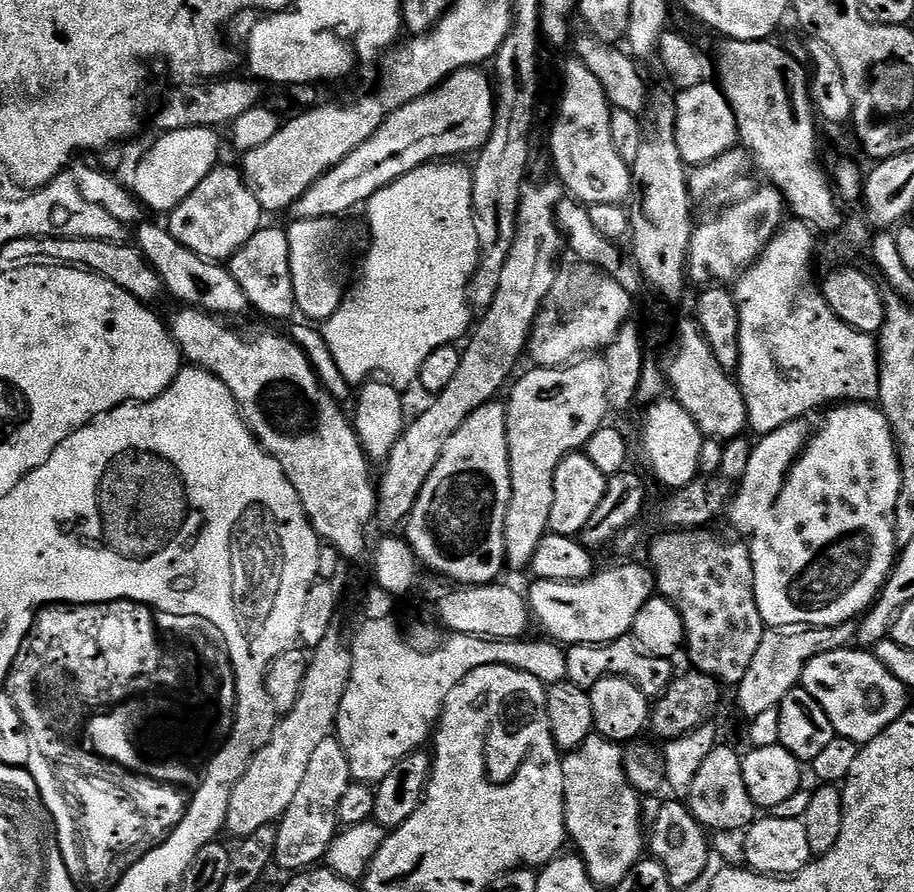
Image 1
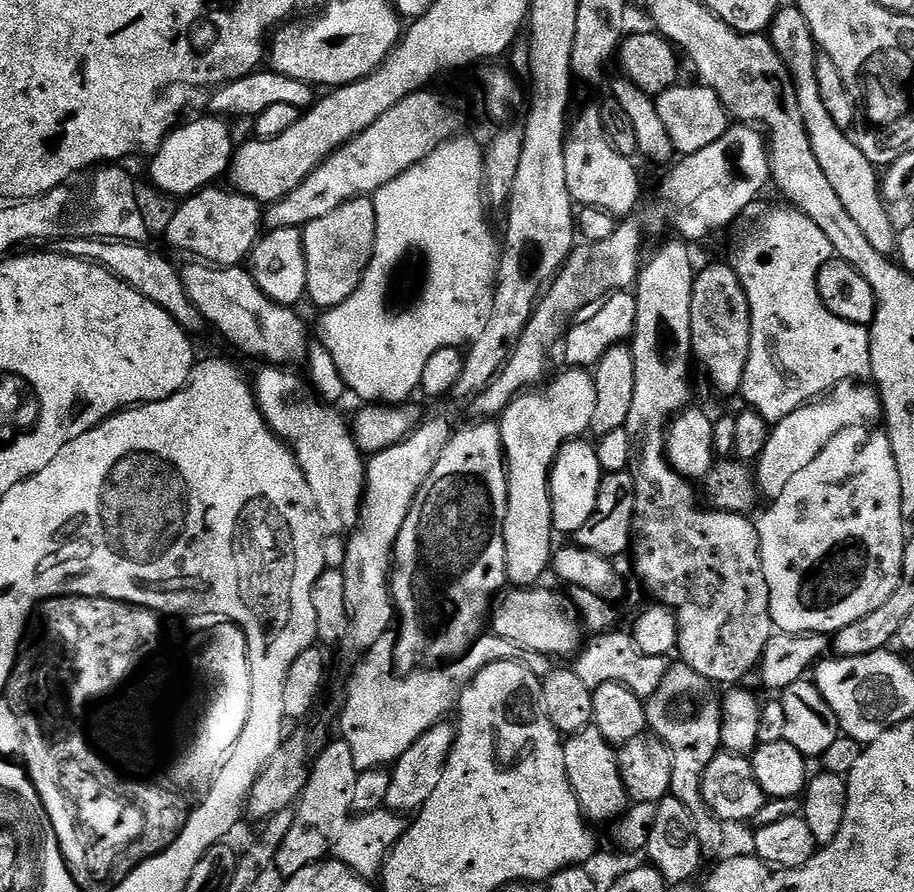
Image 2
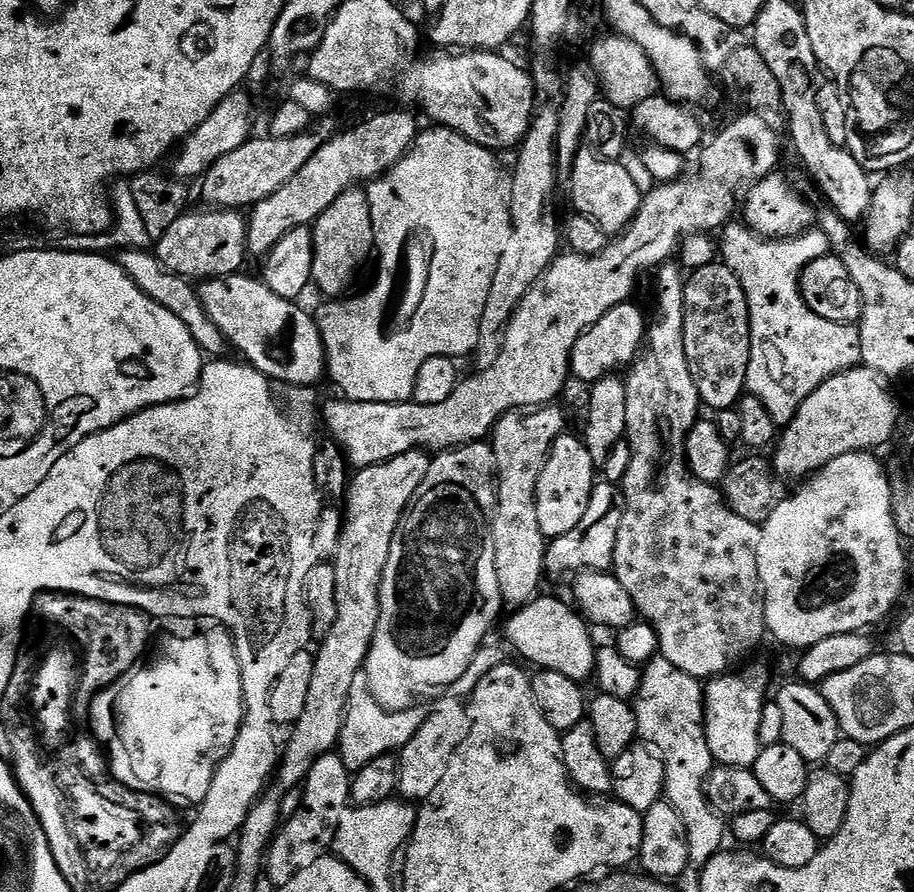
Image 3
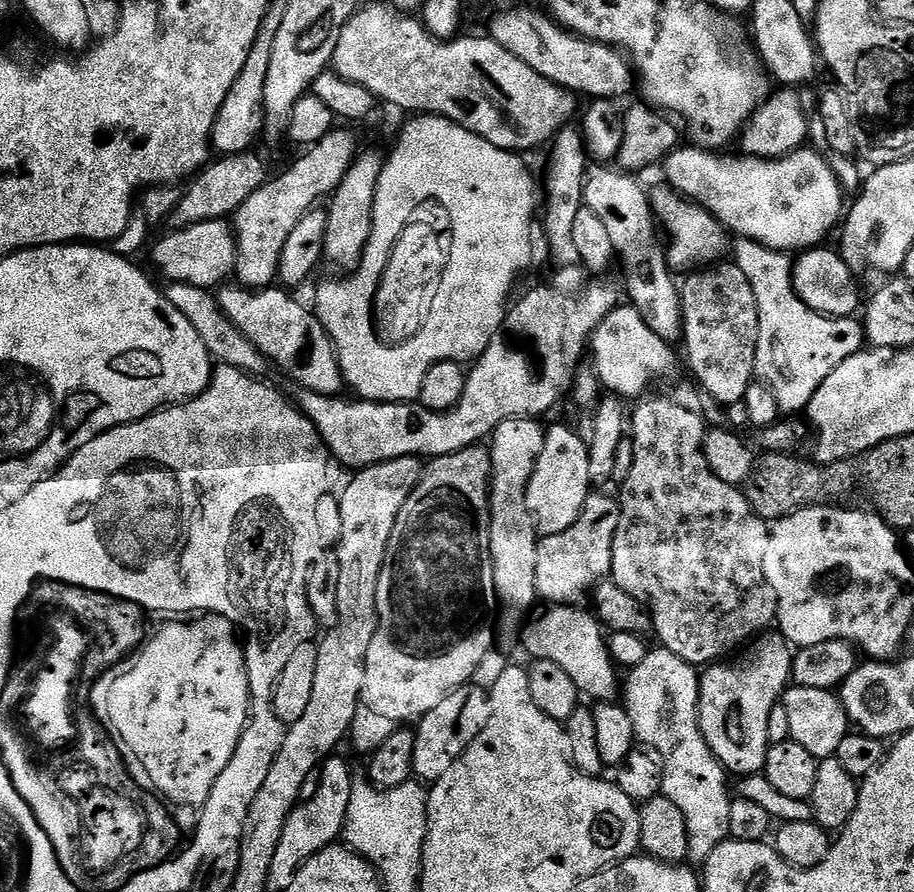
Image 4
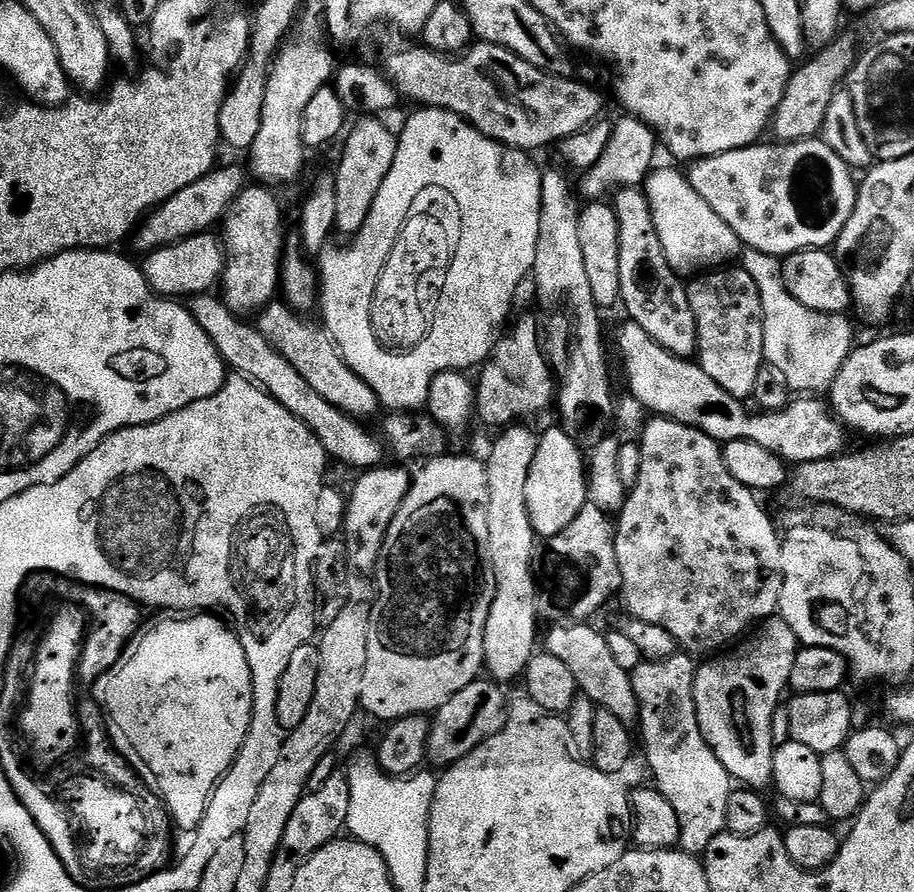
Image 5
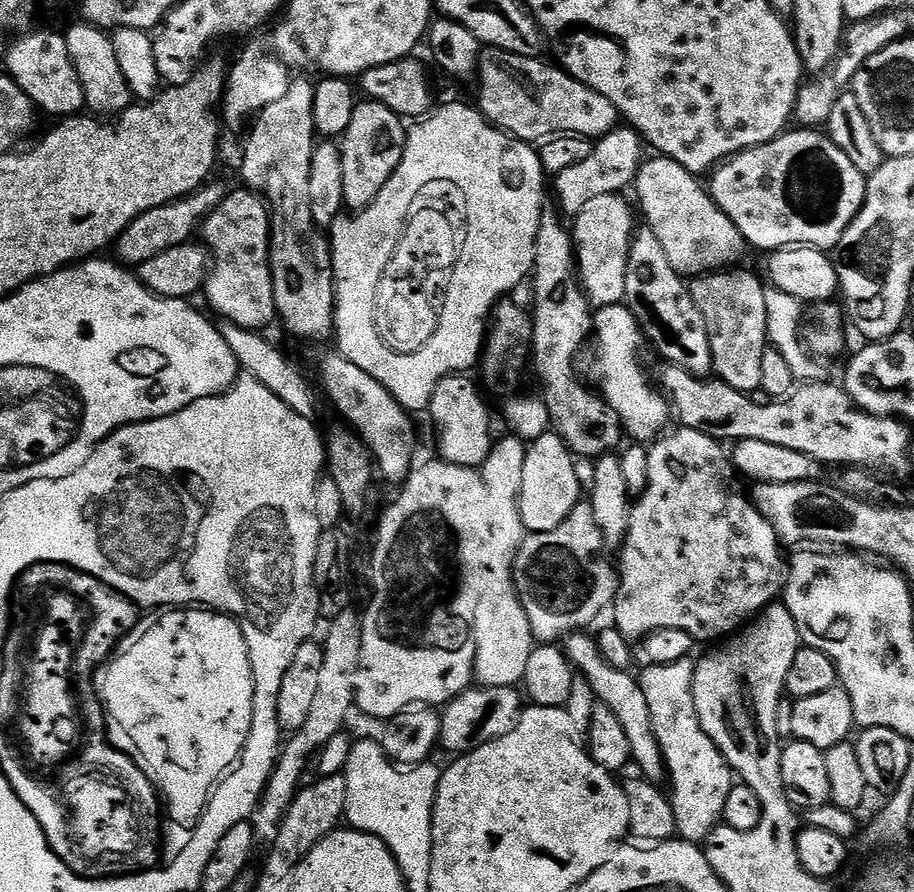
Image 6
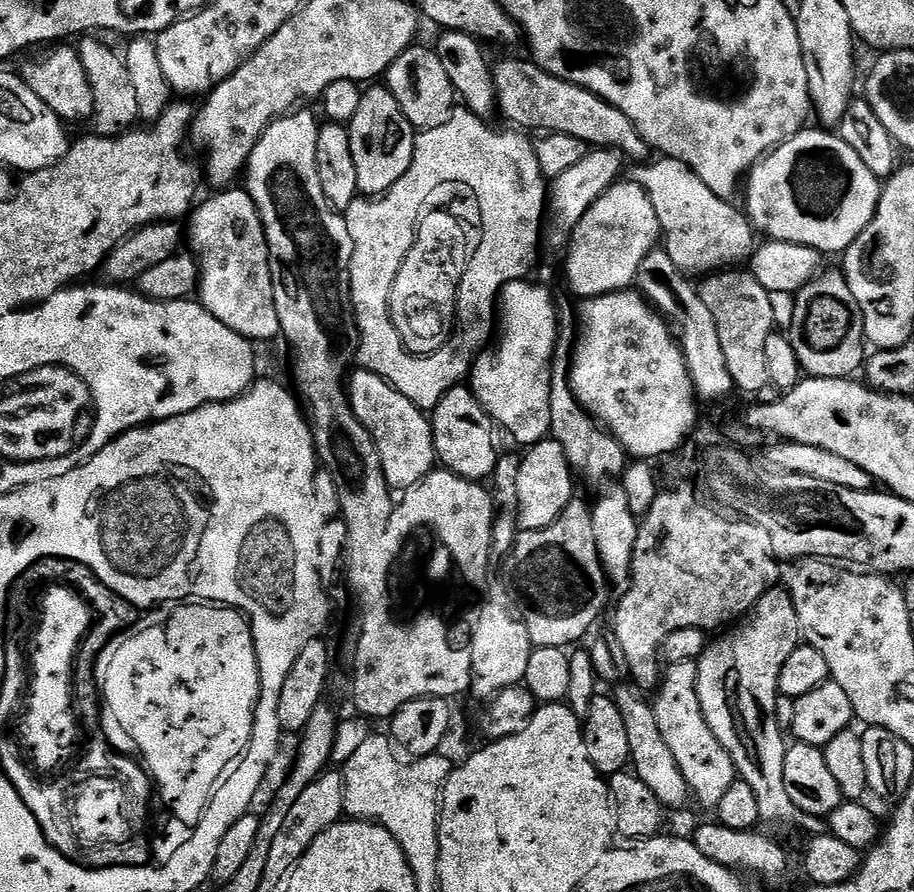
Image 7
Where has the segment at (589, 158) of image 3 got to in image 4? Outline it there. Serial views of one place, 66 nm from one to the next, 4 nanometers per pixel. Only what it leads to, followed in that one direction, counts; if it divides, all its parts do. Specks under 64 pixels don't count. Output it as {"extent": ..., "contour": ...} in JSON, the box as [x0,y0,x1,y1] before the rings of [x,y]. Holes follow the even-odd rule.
{"extent":[584,162,684,342],"contour":[[[600,162],[589,167],[584,180],[584,206],[598,218],[610,234],[612,251],[624,263],[624,276],[628,279],[626,296],[631,307],[642,314],[642,318],[658,338],[676,342],[684,335],[684,311],[680,305],[680,289],[674,272],[669,267],[665,249],[656,241],[658,220],[649,200],[649,189],[635,180],[633,173]]]}

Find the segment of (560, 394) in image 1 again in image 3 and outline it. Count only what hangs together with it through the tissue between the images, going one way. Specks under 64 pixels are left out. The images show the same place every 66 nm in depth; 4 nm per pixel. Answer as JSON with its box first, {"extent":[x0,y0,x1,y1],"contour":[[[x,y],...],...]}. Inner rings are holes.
{"extent":[490,406,566,602],"contour":[[[541,406],[531,410],[507,412],[490,433],[498,469],[494,550],[498,562],[498,582],[504,599],[508,602],[527,602],[533,599],[541,591],[540,579],[546,576],[546,537],[542,534],[542,526],[538,520],[536,487],[552,444],[566,432],[564,412],[556,407]]]}

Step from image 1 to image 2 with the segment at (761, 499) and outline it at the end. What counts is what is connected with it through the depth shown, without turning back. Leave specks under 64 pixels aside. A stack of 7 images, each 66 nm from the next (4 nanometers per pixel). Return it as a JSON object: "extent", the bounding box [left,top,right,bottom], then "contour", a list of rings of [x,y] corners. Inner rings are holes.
{"extent":[754,382,881,501],"contour":[[[862,382],[840,384],[831,392],[803,404],[794,410],[794,414],[786,414],[786,418],[771,425],[765,448],[754,461],[756,486],[759,495],[763,499],[765,496],[765,501],[776,500],[778,494],[782,494],[786,482],[790,482],[794,474],[799,474],[803,468],[810,466],[810,462],[814,462],[814,458],[818,458],[818,454],[822,454],[830,438],[847,428],[875,425],[881,419],[879,395],[875,387],[865,386]]]}

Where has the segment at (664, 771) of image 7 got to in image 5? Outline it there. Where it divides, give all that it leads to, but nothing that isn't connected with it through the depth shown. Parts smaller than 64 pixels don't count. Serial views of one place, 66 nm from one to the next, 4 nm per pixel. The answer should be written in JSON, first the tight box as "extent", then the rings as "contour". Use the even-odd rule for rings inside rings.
{"extent":[542,622,640,717],"contour":[[[556,622],[548,633],[543,633],[542,648],[554,658],[558,658],[574,674],[577,689],[591,698],[597,709],[614,714],[615,712],[633,712],[639,717],[640,703],[634,694],[632,677],[613,657],[608,645],[607,635],[588,622]]]}

